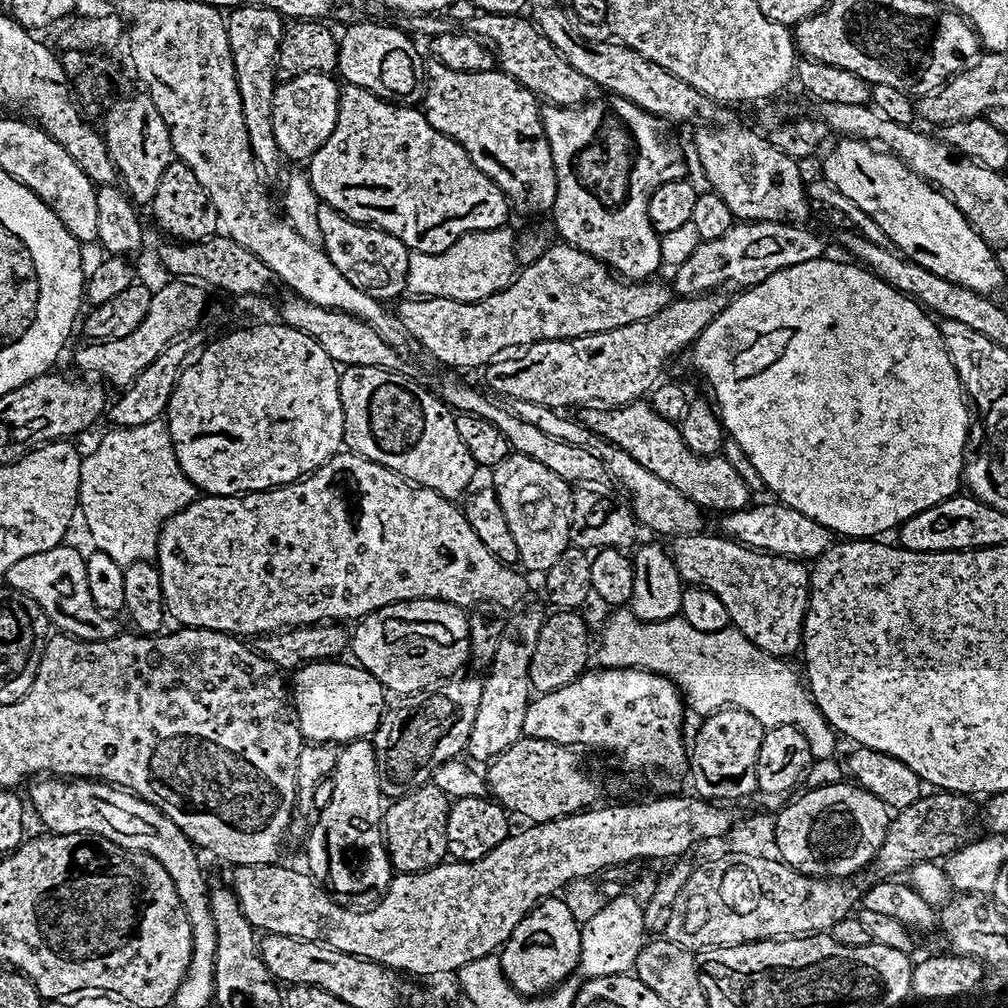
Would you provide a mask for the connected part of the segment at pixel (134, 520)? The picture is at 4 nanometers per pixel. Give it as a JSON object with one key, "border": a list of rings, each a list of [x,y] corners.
{"border":[[[160,422],[112,430],[94,454],[85,455],[80,461],[79,515],[84,515],[84,524],[92,535],[93,545],[121,566],[151,561],[158,552],[160,529],[197,496],[198,489],[180,469],[170,434]]]}

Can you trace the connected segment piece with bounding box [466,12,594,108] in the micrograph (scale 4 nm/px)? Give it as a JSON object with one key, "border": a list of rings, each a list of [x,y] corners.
{"border":[[[480,12],[468,21],[466,28],[473,36],[479,36],[490,45],[498,61],[499,71],[514,77],[541,101],[552,106],[574,108],[593,99],[592,80],[586,78],[586,74],[574,70],[568,59],[552,45],[550,38],[543,36],[531,19],[523,20],[524,18],[520,14],[503,16],[493,12]]]}

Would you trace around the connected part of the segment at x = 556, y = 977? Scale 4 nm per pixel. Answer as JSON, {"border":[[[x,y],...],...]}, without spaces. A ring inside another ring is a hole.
{"border":[[[564,898],[542,900],[516,925],[499,955],[504,974],[513,988],[527,997],[555,989],[580,966],[582,924],[575,920]]]}

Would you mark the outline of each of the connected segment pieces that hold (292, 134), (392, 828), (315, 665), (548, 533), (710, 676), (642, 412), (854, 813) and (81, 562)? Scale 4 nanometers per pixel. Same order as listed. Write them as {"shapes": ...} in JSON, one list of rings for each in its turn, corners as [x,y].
{"shapes":[[[[307,72],[285,79],[277,87],[272,103],[272,125],[276,145],[287,159],[289,156],[292,160],[307,162],[332,137],[340,109],[341,89],[341,85],[332,79],[323,72]]],[[[432,782],[395,797],[384,810],[384,840],[388,843],[388,857],[397,873],[428,871],[443,863],[448,856],[446,822],[450,797]]],[[[313,662],[301,667],[295,673],[296,692],[294,688],[294,711],[300,725],[300,735],[305,741],[322,745],[343,746],[349,740],[362,740],[371,737],[382,723],[384,696],[386,689],[361,666],[344,662]]],[[[515,454],[497,464],[491,476],[491,487],[502,506],[502,514],[506,514],[514,543],[518,545],[519,563],[532,572],[546,573],[570,546],[573,485],[546,470],[542,462]]],[[[616,610],[604,628],[604,637],[600,640],[600,664],[605,668],[646,668],[650,672],[658,672],[661,676],[675,680],[683,689],[690,703],[690,708],[699,714],[716,711],[717,708],[745,708],[758,722],[762,722],[765,729],[779,724],[795,724],[806,734],[810,742],[813,757],[828,758],[836,748],[837,733],[828,719],[817,708],[809,689],[796,677],[794,669],[781,657],[771,656],[763,652],[756,644],[751,644],[740,632],[725,630],[722,632],[703,632],[694,630],[682,618],[671,620],[654,620],[645,622],[637,620],[630,610]]],[[[633,402],[616,407],[588,406],[583,412],[584,427],[598,434],[601,440],[608,440],[626,450],[634,462],[642,462],[646,470],[658,474],[662,482],[670,482],[670,486],[682,490],[688,500],[693,500],[701,508],[717,508],[720,514],[727,514],[749,507],[749,486],[742,474],[734,470],[732,463],[723,454],[700,455],[688,448],[681,429],[673,421],[656,413],[651,403]]],[[[837,782],[809,787],[793,804],[788,804],[780,813],[775,813],[776,842],[779,859],[785,864],[817,878],[852,878],[859,868],[873,863],[876,851],[882,846],[888,829],[890,808],[866,789],[855,783]]],[[[61,546],[39,552],[32,557],[22,558],[16,562],[6,577],[7,587],[13,592],[21,592],[29,596],[48,616],[53,625],[56,624],[61,633],[75,636],[78,640],[99,640],[107,642],[117,635],[118,628],[111,615],[97,608],[87,586],[87,566],[85,557],[76,548]]]]}

